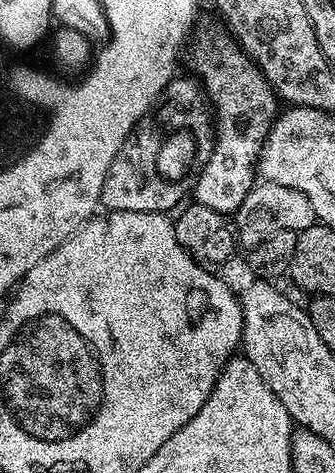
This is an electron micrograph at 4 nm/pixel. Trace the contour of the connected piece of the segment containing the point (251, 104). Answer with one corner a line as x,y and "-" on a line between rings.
220,30
204,48
193,49
191,64
213,109
216,131
215,148
195,179
193,200
195,196
194,203
208,213
234,214
257,183
259,151
275,124
281,104
265,74
226,31

